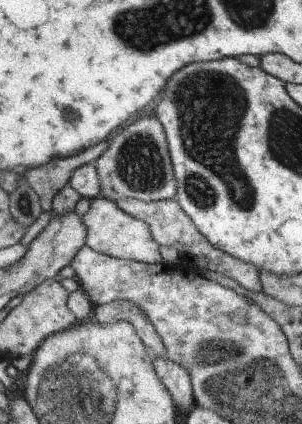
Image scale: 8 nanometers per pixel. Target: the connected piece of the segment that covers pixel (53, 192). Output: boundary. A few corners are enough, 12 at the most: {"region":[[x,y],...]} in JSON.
{"region":[[109,137],[74,156],[30,169],[27,180],[52,214],[55,196],[82,164],[109,149]]}

